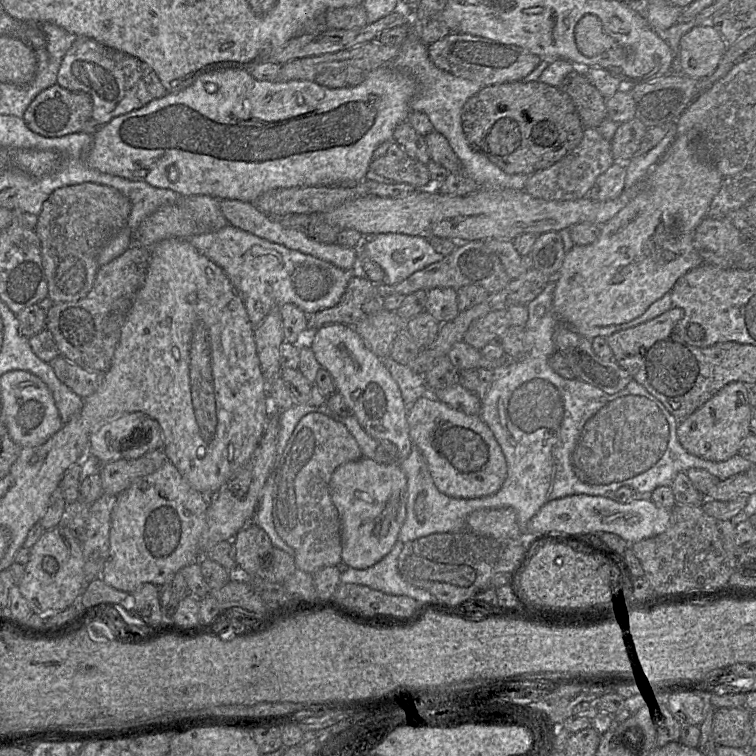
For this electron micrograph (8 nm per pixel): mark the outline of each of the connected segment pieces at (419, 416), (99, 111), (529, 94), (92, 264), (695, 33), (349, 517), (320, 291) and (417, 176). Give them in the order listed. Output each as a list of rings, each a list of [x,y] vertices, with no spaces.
[[[432,390],[407,411],[411,441],[425,455],[437,489],[454,498],[480,498],[498,492],[507,477],[503,451],[480,415],[469,415],[439,401]]]
[[[77,36],[63,57],[57,84],[71,91],[89,94],[93,102],[91,118],[102,125],[119,115],[137,110],[166,93],[156,73],[145,62],[85,36]]]
[[[538,80],[483,87],[463,106],[461,120],[471,148],[508,174],[531,175],[550,167],[579,145],[585,128],[569,95]]]
[[[92,182],[60,187],[54,190],[45,200],[37,216],[35,231],[41,244],[48,298],[52,302],[64,303],[77,301],[89,293],[100,267],[97,261],[98,254],[113,234],[127,226],[131,207],[130,200],[117,189]]]
[[[695,26],[679,41],[681,73],[700,80],[712,74],[728,45],[714,26]]]
[[[361,457],[339,466],[329,481],[331,500],[341,522],[342,563],[367,569],[393,548],[406,518],[407,477],[399,465],[381,464]]]
[[[230,224],[217,231],[192,236],[188,240],[224,271],[242,298],[251,324],[255,328],[273,309],[280,309],[287,303],[296,305],[308,316],[336,306],[358,270],[341,269],[312,255],[270,242]]]
[[[396,142],[390,145],[384,156],[372,160],[369,169],[393,182],[410,184],[416,189],[432,186],[427,166],[411,158]]]

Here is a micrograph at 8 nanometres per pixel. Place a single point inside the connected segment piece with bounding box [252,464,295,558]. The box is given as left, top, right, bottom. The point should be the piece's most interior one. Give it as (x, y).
(263, 518)

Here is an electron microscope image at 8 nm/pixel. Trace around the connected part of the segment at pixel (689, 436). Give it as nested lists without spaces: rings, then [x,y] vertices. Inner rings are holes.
[[[731,382],[720,389],[699,409],[679,420],[677,438],[683,448],[699,458],[721,462],[738,454],[738,450],[751,433],[752,406],[749,402],[748,385]]]

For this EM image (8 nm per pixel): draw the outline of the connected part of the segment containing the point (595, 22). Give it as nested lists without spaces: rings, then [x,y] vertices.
[[[595,15],[583,16],[575,27],[575,40],[579,51],[593,57],[607,51],[613,45],[613,38],[603,30],[603,25]]]

